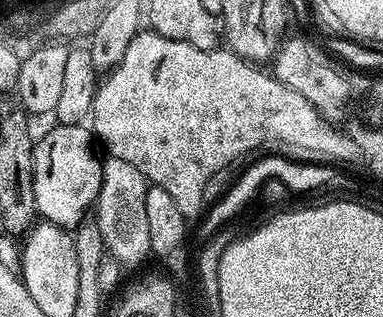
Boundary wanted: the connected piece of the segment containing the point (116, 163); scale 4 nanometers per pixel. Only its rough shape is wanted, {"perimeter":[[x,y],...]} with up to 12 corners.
{"perimeter":[[103,160],[94,220],[128,269],[151,254],[149,186],[132,163]]}

